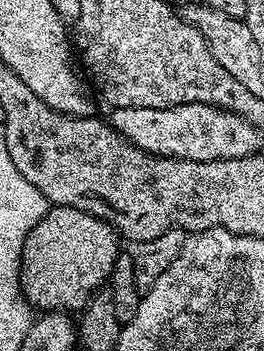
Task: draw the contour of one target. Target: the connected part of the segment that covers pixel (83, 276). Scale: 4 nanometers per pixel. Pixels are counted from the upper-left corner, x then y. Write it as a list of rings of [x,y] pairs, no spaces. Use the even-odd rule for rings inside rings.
[[[52,206],[44,219],[26,236],[20,257],[20,287],[29,306],[40,312],[79,312],[87,306],[93,293],[112,277],[116,259],[122,253],[122,239],[113,226],[78,208]]]

